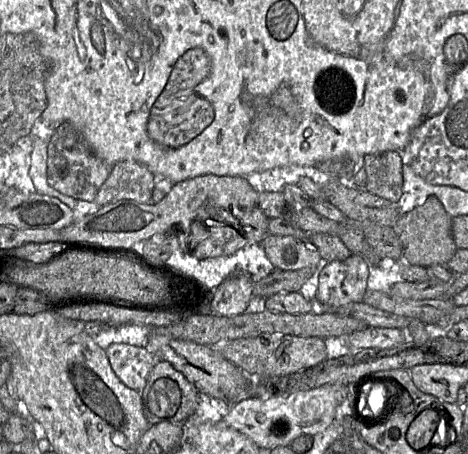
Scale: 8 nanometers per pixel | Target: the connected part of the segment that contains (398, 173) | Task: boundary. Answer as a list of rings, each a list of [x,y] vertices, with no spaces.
[[[389,150],[364,156],[367,174],[365,190],[399,202],[403,194],[403,156],[400,151]]]

